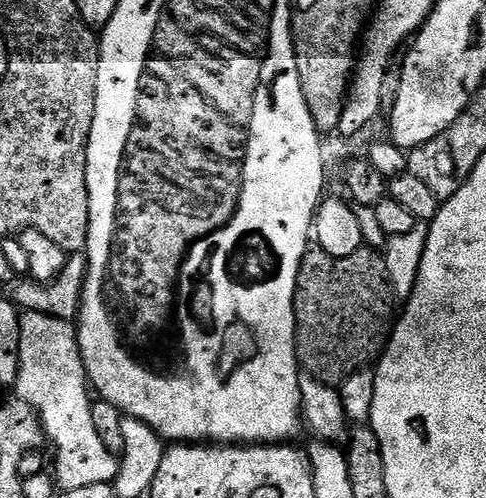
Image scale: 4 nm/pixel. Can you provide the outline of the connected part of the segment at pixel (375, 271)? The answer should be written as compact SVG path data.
M310 247L306 249L301 266L299 267L299 275L297 276L297 286L295 287L295 299L293 306L295 307L295 319L297 320L297 359L300 368L304 370L310 377L316 377L318 381L324 385L334 387L340 386L341 382L353 373L358 373L361 369L372 366L374 362L380 358L385 351L385 346L389 344L389 338L395 324L395 313L393 317L393 300L395 294L393 292L393 283L389 280L389 272L385 266L384 256L378 250L362 247L356 249L351 255L346 257L336 257L335 255L327 255L327 251L323 251L319 247Z

